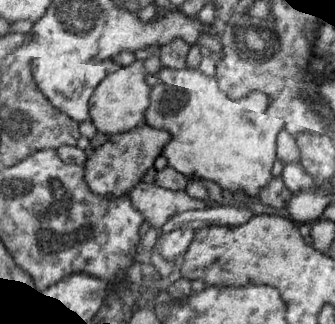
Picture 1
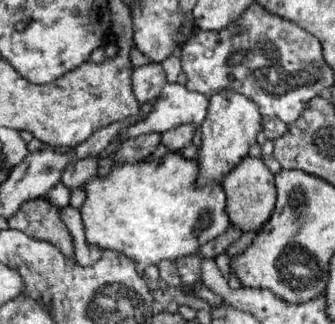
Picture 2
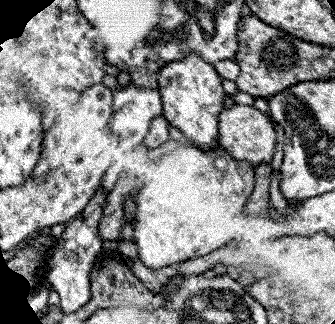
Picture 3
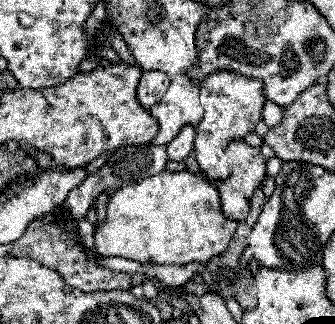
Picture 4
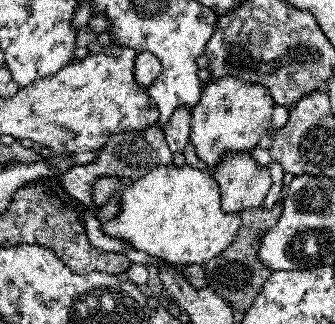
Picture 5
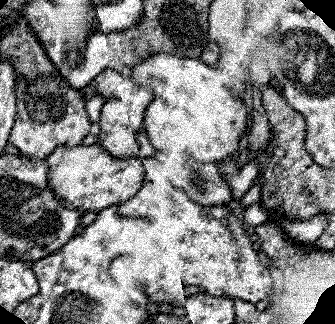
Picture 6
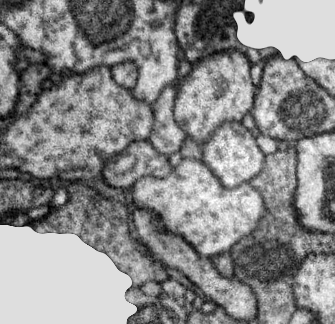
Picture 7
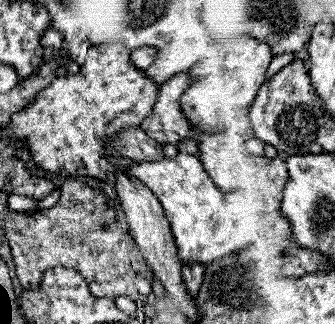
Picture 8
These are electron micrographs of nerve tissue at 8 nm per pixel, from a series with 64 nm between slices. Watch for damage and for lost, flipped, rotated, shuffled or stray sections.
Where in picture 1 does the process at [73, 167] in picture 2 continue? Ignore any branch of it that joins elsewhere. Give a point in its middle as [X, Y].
[276, 194]

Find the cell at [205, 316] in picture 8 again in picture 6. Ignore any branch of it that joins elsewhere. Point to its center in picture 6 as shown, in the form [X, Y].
[177, 22]

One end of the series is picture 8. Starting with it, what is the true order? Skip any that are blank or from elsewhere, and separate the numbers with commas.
8, 7, 6, 5, 4, 3, 2, 1

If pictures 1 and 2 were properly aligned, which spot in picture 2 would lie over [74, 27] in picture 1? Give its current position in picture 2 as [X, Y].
[295, 260]

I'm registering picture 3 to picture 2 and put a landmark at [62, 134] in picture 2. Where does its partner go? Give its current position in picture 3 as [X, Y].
[68, 208]

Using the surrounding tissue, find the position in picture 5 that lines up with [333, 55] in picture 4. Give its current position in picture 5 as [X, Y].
[334, 66]

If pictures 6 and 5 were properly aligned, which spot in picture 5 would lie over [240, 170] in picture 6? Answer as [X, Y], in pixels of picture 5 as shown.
[110, 193]

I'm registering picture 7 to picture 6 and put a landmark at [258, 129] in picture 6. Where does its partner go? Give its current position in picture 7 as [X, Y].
[132, 242]

